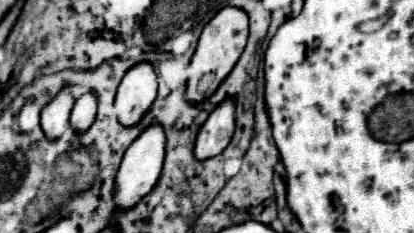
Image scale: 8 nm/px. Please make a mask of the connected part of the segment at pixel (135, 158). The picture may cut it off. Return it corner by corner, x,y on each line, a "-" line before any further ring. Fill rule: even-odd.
153,124
151,128
143,130
143,134
127,148
127,152
123,156
123,162
115,176
115,188
113,188
115,204
119,208
133,208
145,194
149,194
153,190
153,186
157,184
159,174
161,174
163,156
165,156
163,128
159,128
159,124

